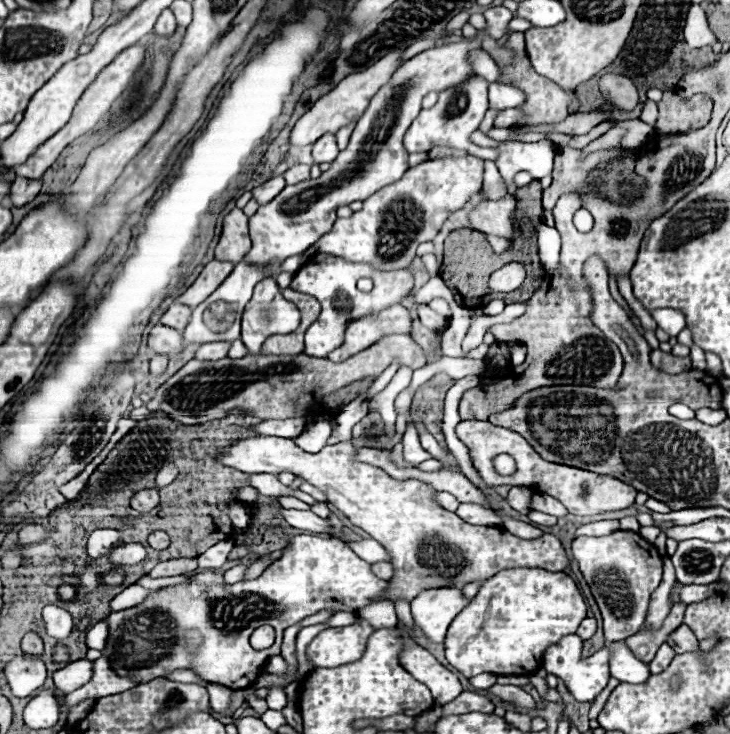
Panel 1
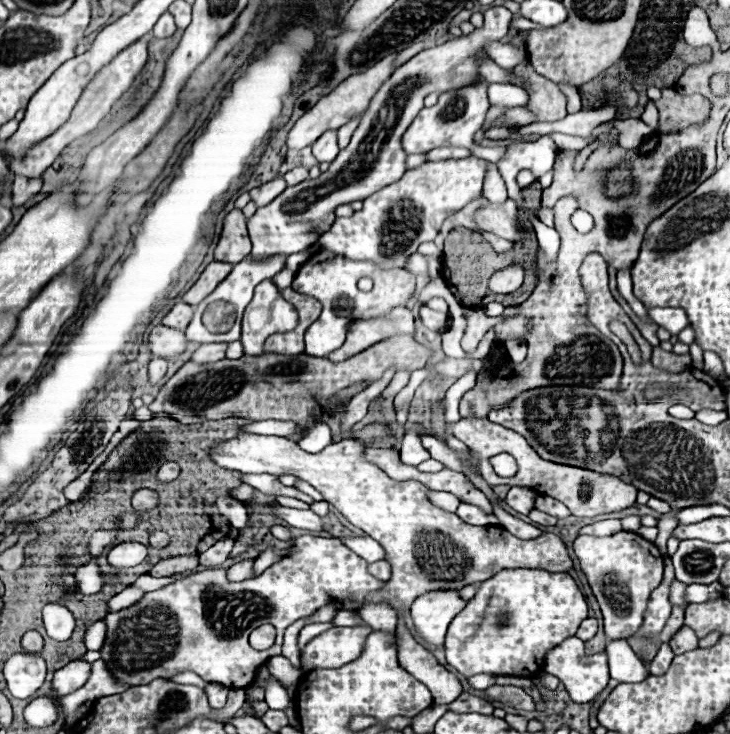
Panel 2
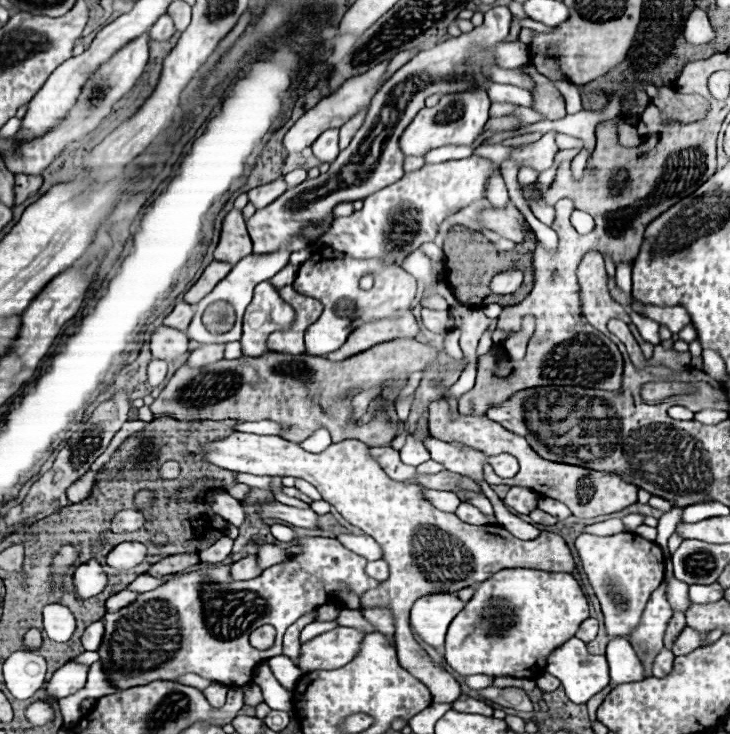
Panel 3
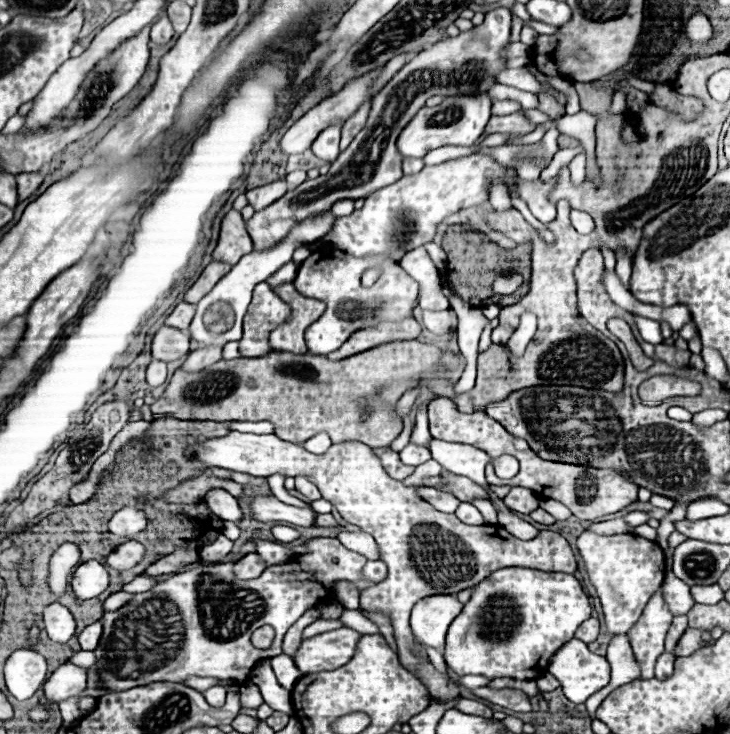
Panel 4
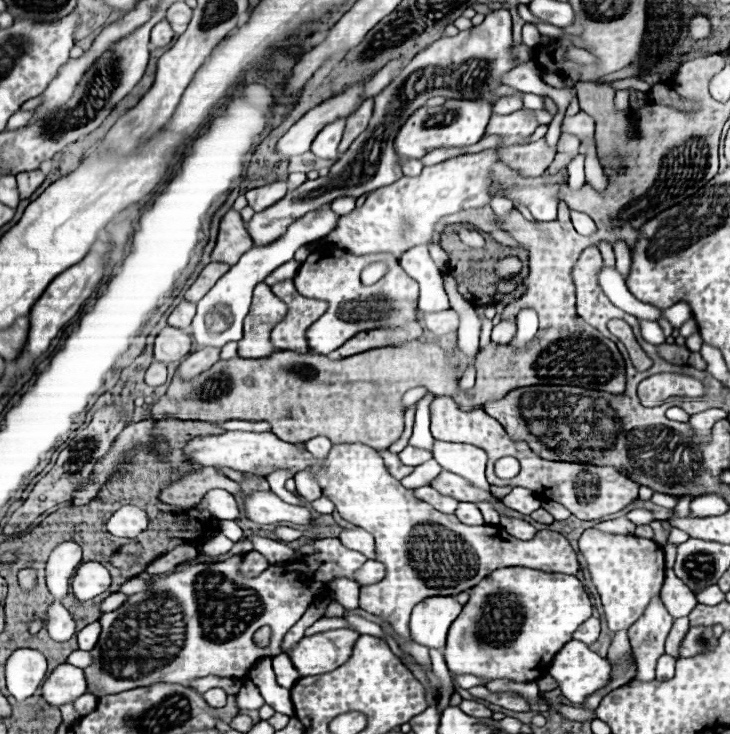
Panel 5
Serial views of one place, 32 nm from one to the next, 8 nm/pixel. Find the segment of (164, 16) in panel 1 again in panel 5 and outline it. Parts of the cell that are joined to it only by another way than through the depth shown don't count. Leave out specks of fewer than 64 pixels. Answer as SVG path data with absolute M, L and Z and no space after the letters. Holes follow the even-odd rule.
M164 19L154 26L151 30L150 42L154 48L166 46L174 38L174 30L170 28L170 23Z

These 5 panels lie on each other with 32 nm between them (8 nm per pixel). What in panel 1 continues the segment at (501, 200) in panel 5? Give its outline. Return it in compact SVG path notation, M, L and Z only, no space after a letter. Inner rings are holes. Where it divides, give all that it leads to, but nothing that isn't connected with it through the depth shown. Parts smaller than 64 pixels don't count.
M486 162L486 172L484 172L484 192L488 200L502 200L506 196L506 188L502 182L502 176L496 168L494 162Z

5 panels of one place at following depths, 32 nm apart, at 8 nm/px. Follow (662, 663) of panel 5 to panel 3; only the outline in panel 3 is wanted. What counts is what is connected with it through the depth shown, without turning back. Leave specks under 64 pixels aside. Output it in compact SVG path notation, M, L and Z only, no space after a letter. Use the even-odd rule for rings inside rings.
M664 648L664 650L656 656L656 660L654 660L654 676L656 676L656 678L662 678L662 676L670 674L672 664L674 664L674 658L676 658L676 656L674 656L668 648Z

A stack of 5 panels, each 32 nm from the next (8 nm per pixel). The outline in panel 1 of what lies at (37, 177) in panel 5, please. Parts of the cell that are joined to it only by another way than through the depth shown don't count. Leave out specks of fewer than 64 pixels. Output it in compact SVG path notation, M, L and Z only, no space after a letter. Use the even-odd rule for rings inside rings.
M16 176L16 180L10 186L10 202L12 206L24 206L26 202L34 200L34 196L40 192L42 180L26 180Z

